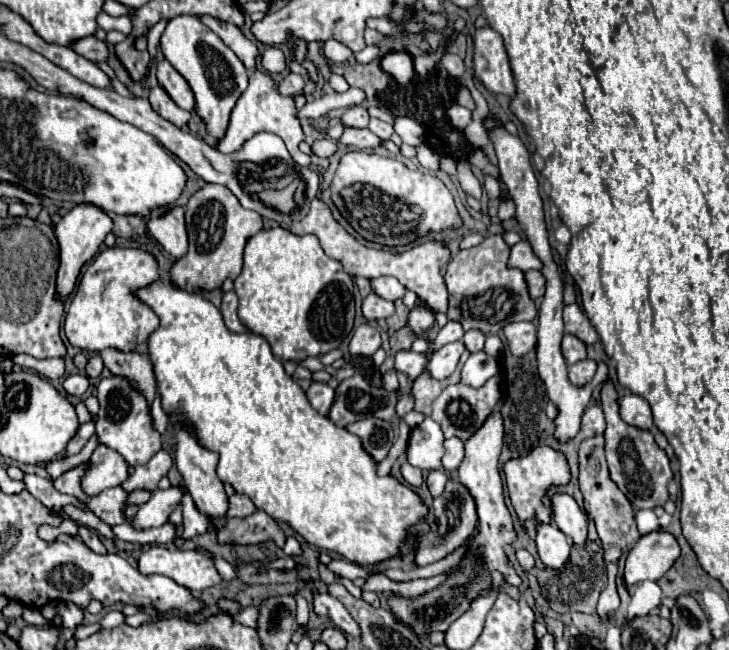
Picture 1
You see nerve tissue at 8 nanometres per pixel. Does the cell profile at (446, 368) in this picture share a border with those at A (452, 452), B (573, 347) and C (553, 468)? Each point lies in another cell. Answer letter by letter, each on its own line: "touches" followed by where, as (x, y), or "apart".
A: apart
B: apart
C: apart

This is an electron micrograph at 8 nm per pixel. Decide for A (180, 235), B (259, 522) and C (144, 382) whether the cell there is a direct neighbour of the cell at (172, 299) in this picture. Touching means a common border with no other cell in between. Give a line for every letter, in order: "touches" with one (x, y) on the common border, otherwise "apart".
A: apart
B: touches (268, 515)
C: touches (153, 371)

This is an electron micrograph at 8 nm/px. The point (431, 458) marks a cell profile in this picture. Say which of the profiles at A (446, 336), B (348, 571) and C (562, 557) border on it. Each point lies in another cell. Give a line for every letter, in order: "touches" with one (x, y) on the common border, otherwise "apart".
A: apart
B: apart
C: apart

